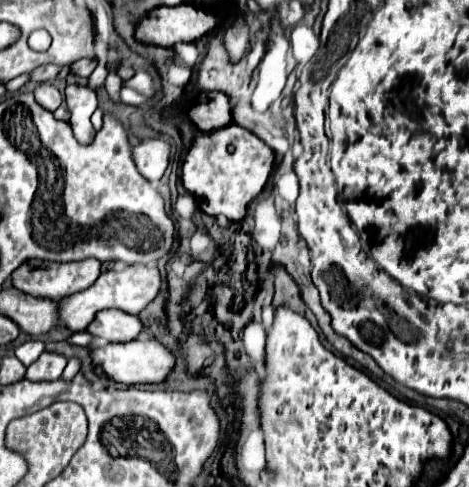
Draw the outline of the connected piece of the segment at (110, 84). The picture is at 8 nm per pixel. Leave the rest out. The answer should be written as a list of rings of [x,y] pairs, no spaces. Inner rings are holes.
[[[109,72],[107,80],[105,80],[105,90],[109,92],[111,100],[115,100],[115,102],[119,102],[119,92],[117,92],[117,88],[121,88],[119,82],[121,82],[121,78],[119,78],[117,74],[111,74],[111,72]]]

